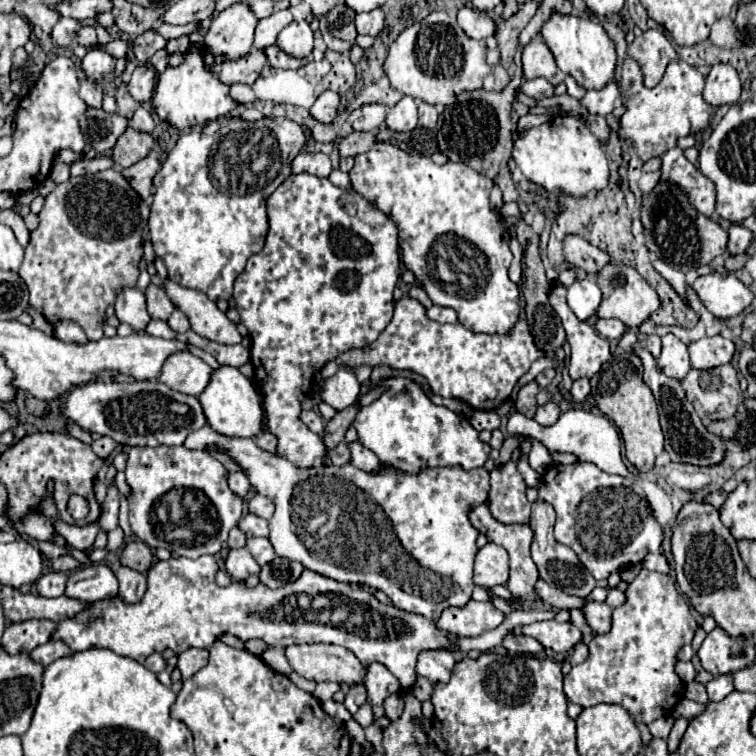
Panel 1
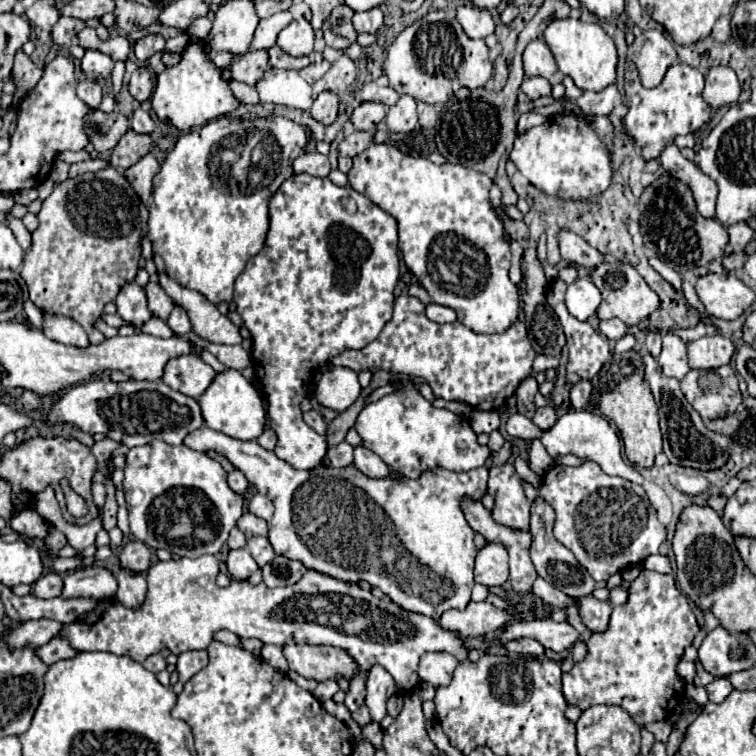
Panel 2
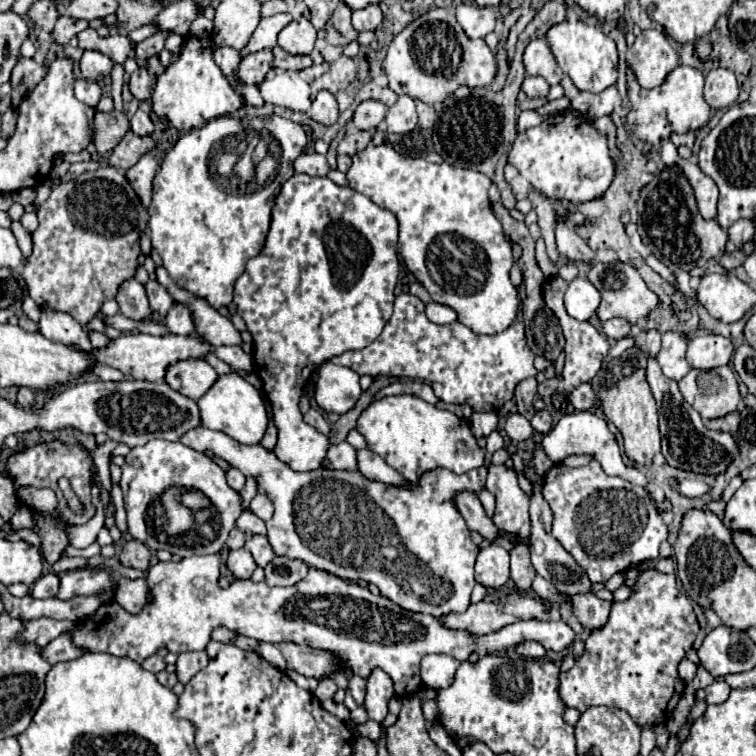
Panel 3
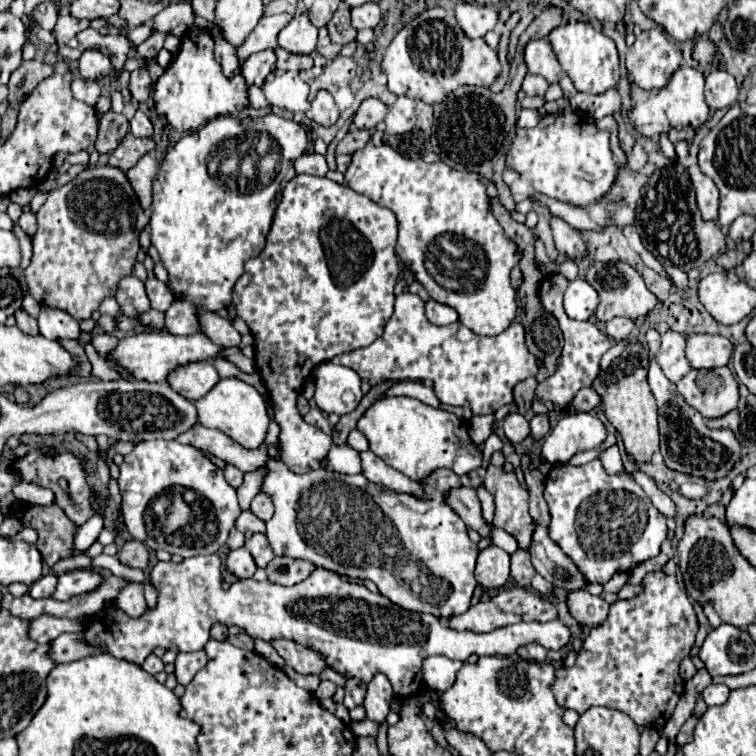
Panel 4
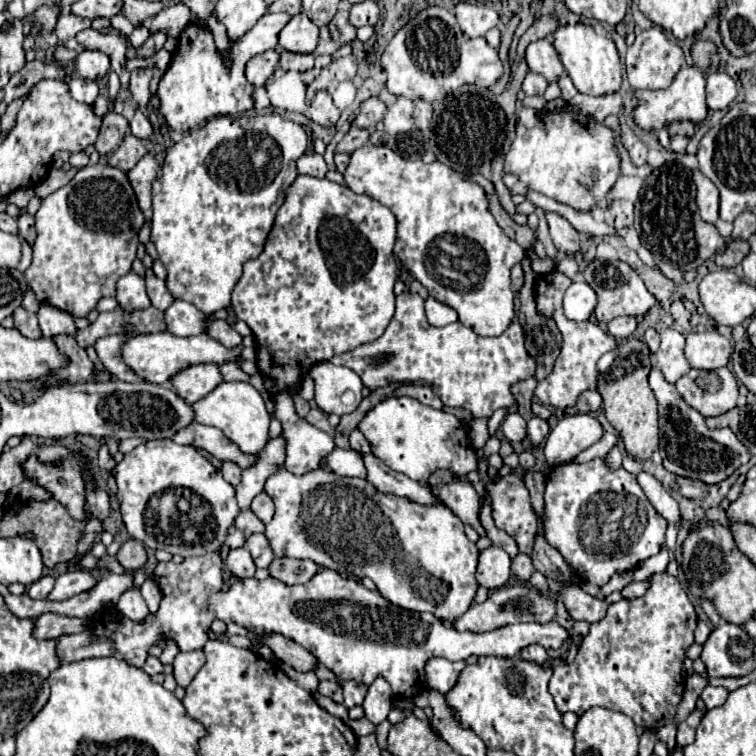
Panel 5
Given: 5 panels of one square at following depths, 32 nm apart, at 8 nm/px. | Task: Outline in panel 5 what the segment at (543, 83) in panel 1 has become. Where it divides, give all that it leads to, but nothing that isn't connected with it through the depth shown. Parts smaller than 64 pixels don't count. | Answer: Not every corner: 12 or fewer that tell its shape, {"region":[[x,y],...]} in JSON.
{"region":[[528,72],[522,84],[526,96],[542,96],[546,78]]}

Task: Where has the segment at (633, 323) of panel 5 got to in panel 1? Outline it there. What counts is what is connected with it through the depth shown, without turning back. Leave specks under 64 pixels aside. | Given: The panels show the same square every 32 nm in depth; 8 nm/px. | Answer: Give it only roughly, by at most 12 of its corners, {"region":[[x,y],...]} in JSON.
{"region":[[598,320],[596,330],[618,340],[626,326],[620,320]]}

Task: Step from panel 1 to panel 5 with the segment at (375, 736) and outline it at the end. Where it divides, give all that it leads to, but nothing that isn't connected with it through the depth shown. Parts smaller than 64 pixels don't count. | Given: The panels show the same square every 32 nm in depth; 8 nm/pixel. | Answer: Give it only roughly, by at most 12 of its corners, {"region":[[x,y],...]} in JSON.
{"region":[[366,718],[350,720],[350,728],[358,736],[374,734],[376,726]]}

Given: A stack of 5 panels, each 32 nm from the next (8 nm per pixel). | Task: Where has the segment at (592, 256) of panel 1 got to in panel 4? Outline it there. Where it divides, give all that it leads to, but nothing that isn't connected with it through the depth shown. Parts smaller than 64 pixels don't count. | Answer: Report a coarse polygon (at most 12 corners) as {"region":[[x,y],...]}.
{"region":[[552,218],[556,248],[570,260],[590,254],[562,218]]}

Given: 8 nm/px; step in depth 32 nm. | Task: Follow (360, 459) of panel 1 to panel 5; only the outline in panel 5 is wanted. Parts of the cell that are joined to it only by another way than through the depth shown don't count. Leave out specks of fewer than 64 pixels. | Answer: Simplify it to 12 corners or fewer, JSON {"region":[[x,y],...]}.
{"region":[[362,454],[366,480],[380,492],[434,504],[428,486]]}

